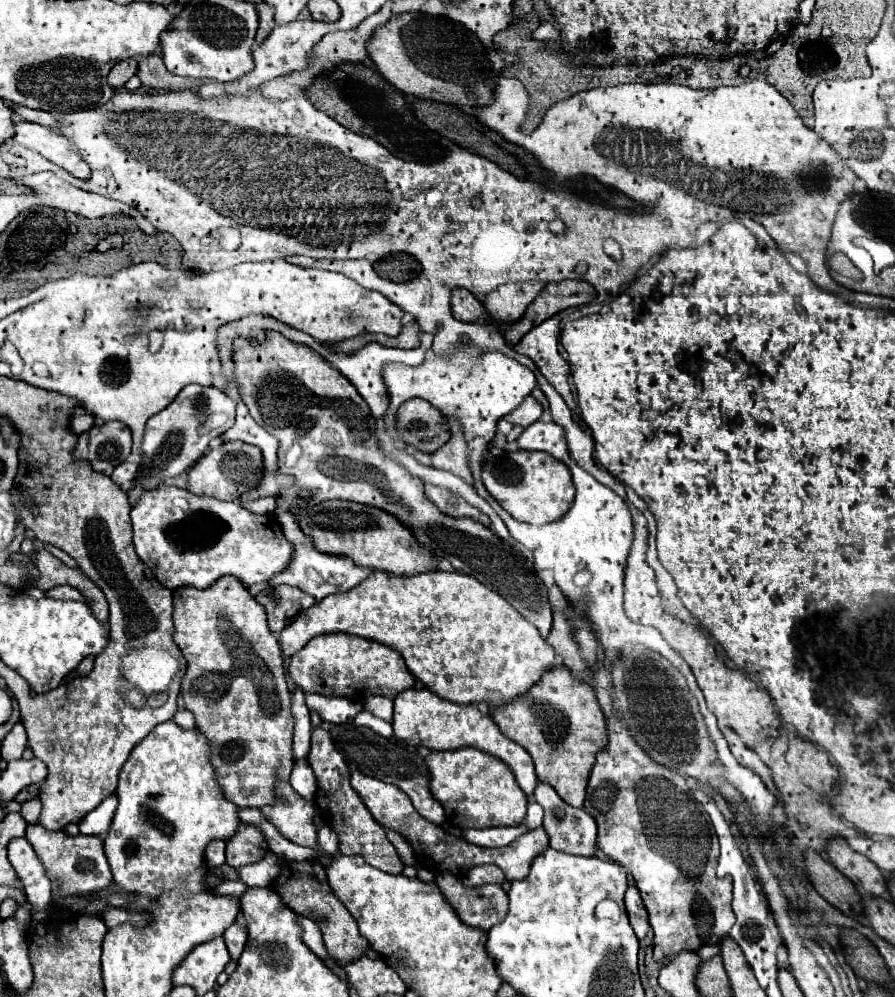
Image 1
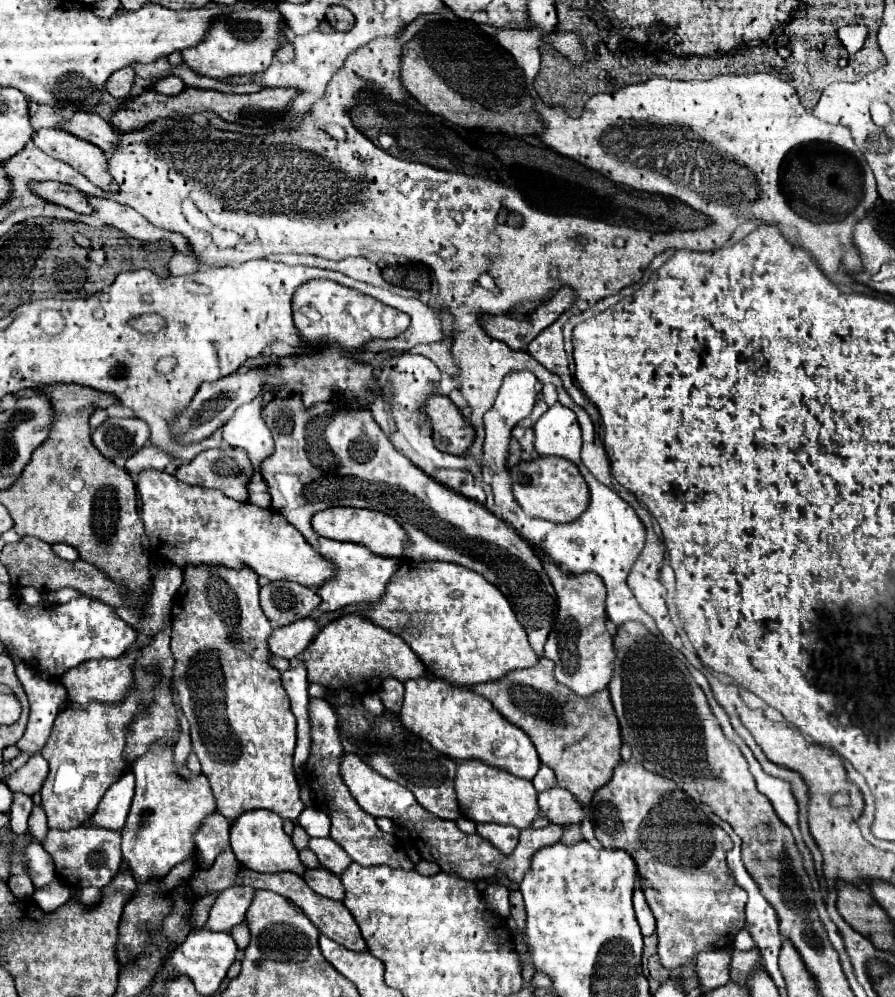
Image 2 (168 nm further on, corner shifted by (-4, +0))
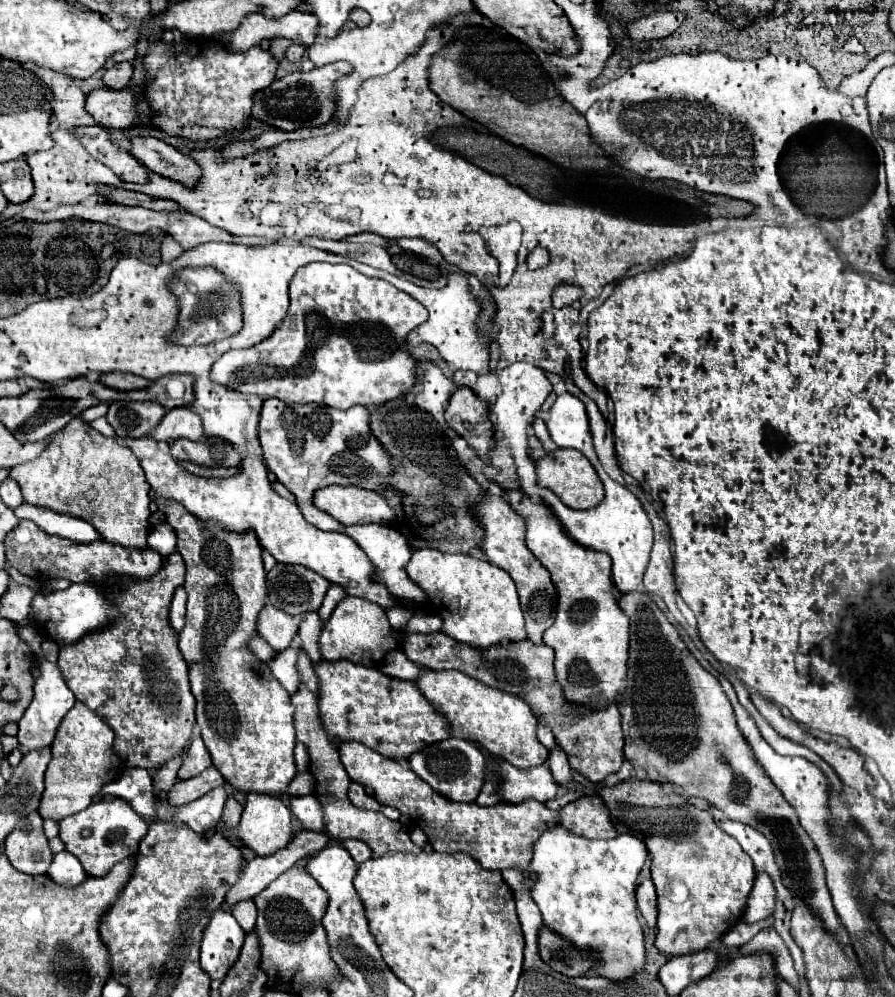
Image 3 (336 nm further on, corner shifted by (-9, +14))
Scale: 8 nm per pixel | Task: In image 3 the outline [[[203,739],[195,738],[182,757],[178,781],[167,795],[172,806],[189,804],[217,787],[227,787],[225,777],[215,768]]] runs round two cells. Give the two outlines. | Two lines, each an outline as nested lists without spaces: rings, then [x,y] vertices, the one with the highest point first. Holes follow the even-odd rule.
[[[195,738],[183,754],[182,764],[178,770],[178,779],[195,777],[209,769],[211,765],[213,765],[213,761],[203,739]]]
[[[211,765],[209,769],[195,777],[178,779],[175,785],[170,788],[167,799],[172,806],[181,807],[184,804],[193,802],[193,800],[198,800],[210,790],[217,787],[227,787],[227,785],[228,782],[221,775],[221,772]]]

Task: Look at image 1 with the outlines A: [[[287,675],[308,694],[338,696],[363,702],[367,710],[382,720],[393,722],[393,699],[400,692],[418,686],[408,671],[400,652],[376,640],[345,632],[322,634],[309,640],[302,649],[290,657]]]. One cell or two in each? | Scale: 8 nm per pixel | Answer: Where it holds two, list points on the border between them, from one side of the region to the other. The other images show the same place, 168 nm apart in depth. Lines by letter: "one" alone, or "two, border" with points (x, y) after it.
A: two, border (392, 699), (383, 695), (370, 695), (363, 702)

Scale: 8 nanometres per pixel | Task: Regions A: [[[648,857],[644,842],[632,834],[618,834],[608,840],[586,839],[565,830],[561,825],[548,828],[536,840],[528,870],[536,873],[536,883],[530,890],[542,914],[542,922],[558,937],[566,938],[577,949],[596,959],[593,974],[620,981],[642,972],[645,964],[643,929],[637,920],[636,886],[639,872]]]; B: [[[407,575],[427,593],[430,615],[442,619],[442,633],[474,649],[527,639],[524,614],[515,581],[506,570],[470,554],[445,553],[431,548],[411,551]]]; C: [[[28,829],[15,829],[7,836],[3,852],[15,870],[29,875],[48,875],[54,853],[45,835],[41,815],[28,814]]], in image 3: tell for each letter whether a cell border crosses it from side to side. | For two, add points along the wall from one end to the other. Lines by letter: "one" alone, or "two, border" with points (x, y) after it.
A: one
B: one
C: one

